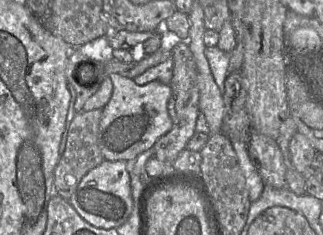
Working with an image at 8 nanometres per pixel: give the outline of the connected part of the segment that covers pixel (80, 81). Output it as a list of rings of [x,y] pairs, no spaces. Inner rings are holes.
[[[77,48],[70,50],[66,63],[66,79],[76,92],[74,110],[82,111],[86,100],[100,87],[104,77],[105,63],[83,55]]]

